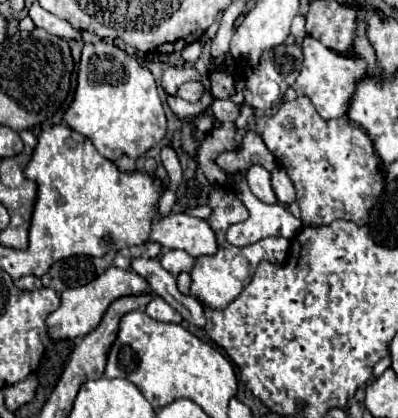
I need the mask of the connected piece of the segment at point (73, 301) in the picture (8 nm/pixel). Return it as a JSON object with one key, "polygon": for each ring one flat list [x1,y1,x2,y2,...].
{"polygon":[[110,266,102,276,98,276,96,280,92,280,90,284,86,286,78,286,78,288,70,288,70,290,64,290,62,292,62,304,56,312,52,312,46,320,48,324,48,334,52,340,74,340,74,338,82,338,86,336,88,332,92,332,104,312,108,310,108,306,122,298,122,296,140,296,140,294,146,294,150,288,148,288,148,282,138,276,134,270,120,270,116,266]]}

